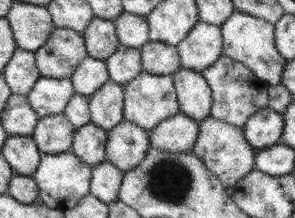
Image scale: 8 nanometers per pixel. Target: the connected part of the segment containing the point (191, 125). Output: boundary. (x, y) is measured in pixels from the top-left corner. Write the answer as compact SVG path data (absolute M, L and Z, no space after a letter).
M179 112L176 116L158 124L149 133L151 147L178 154L193 153L194 145L201 135L201 123Z

